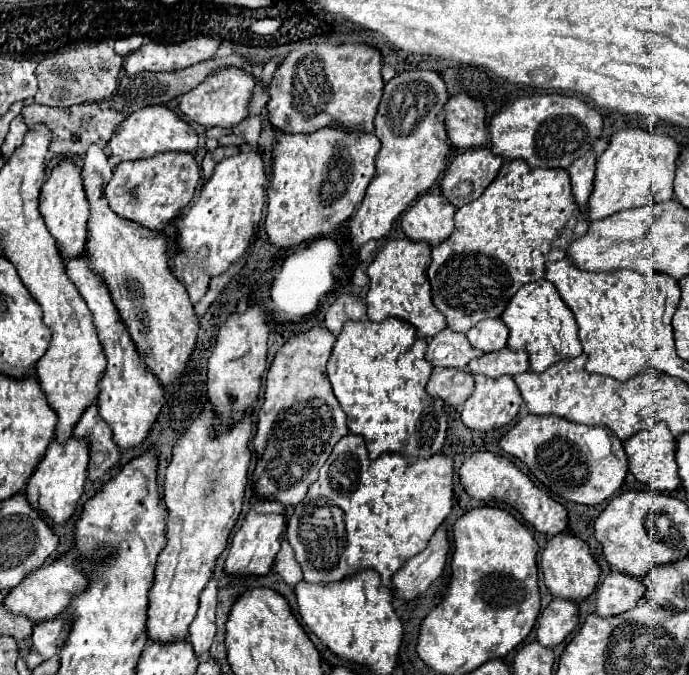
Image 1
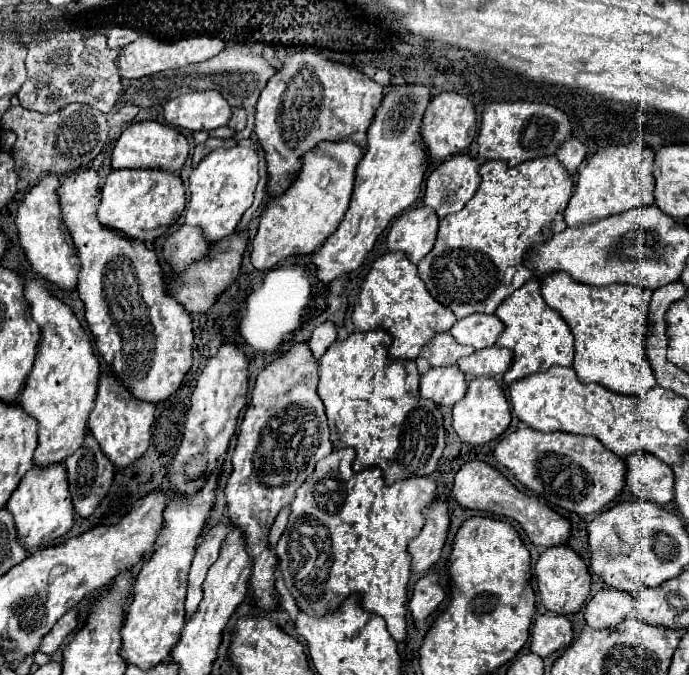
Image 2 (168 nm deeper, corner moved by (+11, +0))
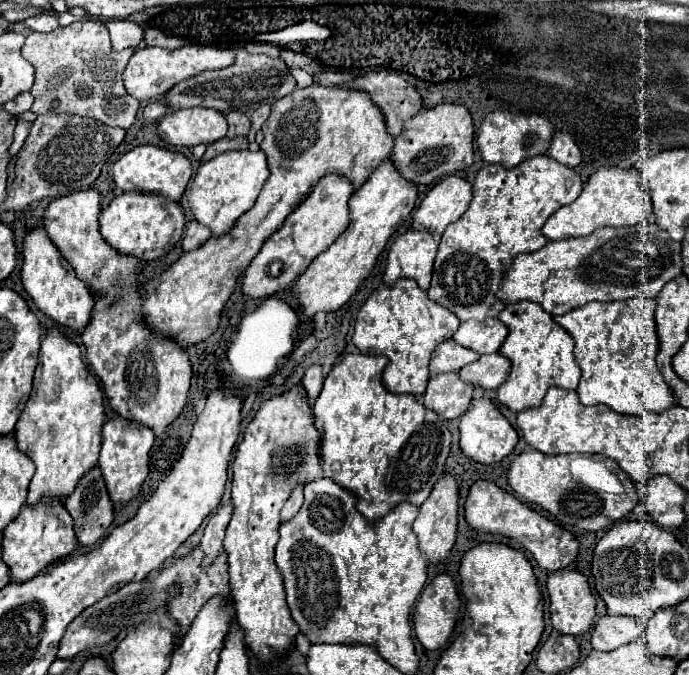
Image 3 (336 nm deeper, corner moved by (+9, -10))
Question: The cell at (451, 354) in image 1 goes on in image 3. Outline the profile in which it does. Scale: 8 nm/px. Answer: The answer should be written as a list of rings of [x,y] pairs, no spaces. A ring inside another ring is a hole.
[[[454,340],[442,342],[436,352],[430,358],[430,374],[442,374],[442,372],[458,372],[462,366],[478,360],[478,352],[464,348],[456,344]]]

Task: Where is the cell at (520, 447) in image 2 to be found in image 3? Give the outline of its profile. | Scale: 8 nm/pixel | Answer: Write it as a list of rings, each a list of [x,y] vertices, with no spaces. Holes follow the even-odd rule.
[[[526,450],[522,452],[510,466],[510,472],[508,472],[508,484],[512,486],[512,490],[524,498],[526,502],[530,504],[538,504],[542,510],[550,512],[560,524],[564,526],[578,526],[582,530],[590,530],[590,532],[596,532],[596,530],[604,530],[616,522],[620,522],[622,518],[626,518],[634,506],[640,502],[640,492],[636,488],[636,484],[614,464],[614,460],[610,458],[602,458],[606,462],[606,466],[618,474],[622,486],[624,486],[624,492],[614,496],[614,494],[604,494],[604,492],[594,492],[594,490],[588,490],[588,488],[582,488],[582,486],[576,486],[576,482],[572,480],[570,476],[570,470],[568,470],[568,464],[570,460],[576,458],[572,454],[558,454],[558,456],[546,456],[538,450]]]

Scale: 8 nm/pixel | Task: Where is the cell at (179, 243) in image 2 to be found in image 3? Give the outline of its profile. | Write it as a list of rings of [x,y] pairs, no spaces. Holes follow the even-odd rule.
[[[192,220],[188,226],[186,226],[186,232],[184,232],[184,240],[182,240],[182,248],[184,252],[190,252],[192,248],[198,248],[202,242],[206,242],[210,238],[210,228],[198,224],[196,220]]]

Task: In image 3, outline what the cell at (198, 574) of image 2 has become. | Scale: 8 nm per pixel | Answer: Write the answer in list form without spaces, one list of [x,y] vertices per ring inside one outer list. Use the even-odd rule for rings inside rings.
[[[232,502],[220,506],[216,510],[216,514],[210,518],[210,522],[206,524],[204,528],[204,536],[202,536],[202,542],[200,542],[200,548],[204,550],[204,566],[210,566],[214,562],[214,558],[218,556],[218,552],[224,548],[224,532],[226,532],[226,526],[232,518]]]

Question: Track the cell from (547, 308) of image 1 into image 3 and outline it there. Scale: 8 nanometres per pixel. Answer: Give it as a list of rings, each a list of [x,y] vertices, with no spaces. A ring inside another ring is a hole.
[[[534,302],[508,304],[498,316],[510,330],[504,340],[500,354],[510,358],[512,372],[508,380],[498,388],[496,400],[512,412],[522,412],[528,408],[538,408],[548,392],[548,388],[558,386],[564,390],[576,390],[580,380],[580,368],[574,360],[574,340],[564,328],[560,328],[554,318],[544,312]]]

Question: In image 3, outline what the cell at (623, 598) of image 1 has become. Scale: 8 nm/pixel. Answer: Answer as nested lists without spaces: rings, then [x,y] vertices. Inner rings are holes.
[[[606,614],[596,622],[592,632],[592,646],[594,650],[610,652],[618,646],[624,646],[638,638],[644,632],[644,624],[630,616],[612,616]]]

